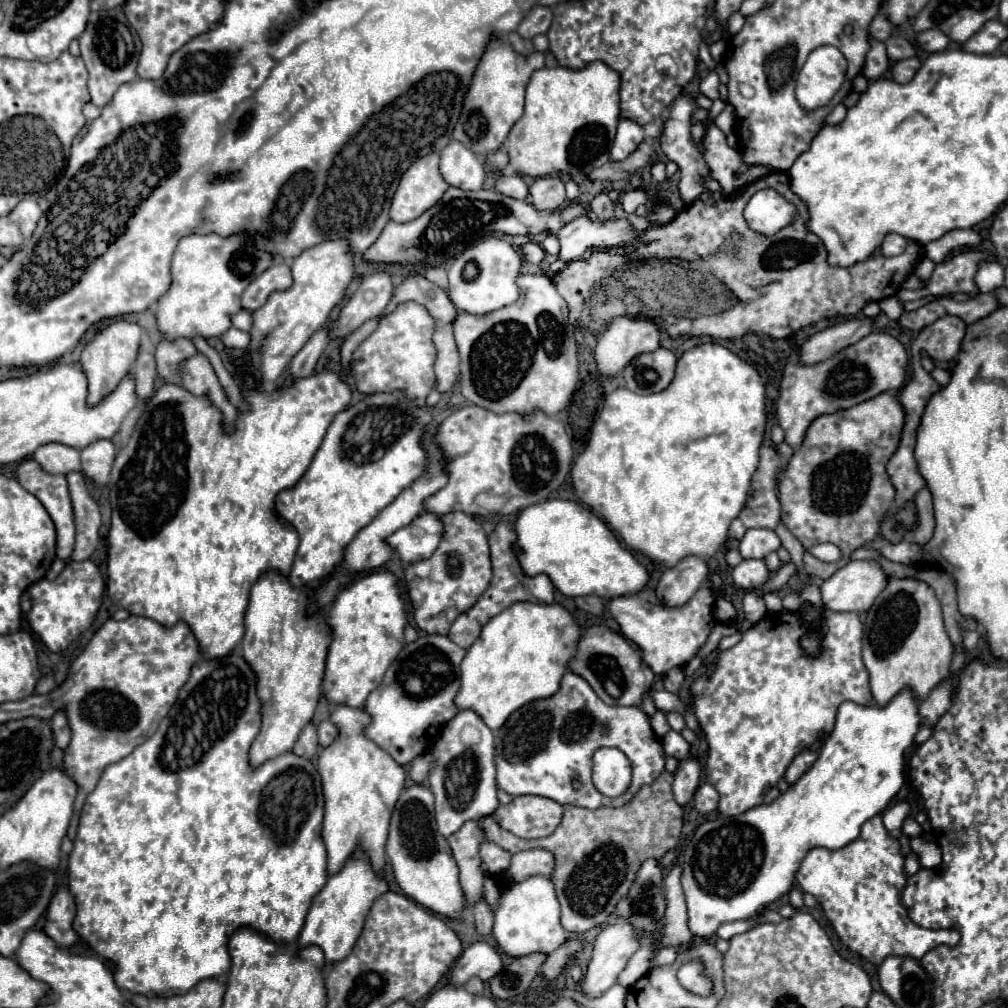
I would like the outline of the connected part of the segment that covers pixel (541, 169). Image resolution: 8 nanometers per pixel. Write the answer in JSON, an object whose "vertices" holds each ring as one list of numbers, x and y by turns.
{"vertices":[[590,63,586,69,572,71,564,67,554,69,538,69,532,73,530,83,526,87,526,109,524,115,510,129,510,135,504,143,504,151,508,153,508,165,504,167,504,175,530,175,534,179,548,177,554,173,568,175,576,183,584,181,594,167,608,163,608,147,614,141,616,125,618,125,618,87,620,77,606,63]]}

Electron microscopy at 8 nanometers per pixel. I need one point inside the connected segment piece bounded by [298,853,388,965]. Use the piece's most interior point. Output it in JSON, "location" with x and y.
{"location":[334,922]}

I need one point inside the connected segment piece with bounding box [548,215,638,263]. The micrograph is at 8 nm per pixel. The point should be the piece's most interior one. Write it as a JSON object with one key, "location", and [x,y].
{"location":[581,234]}

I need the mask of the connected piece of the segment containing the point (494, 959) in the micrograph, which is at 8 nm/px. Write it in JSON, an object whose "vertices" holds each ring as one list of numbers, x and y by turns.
{"vertices":[[478,941,464,949,464,953,456,959,456,963,450,969,448,985,462,987,470,977,480,977,482,981,488,981,500,969,502,969,500,953,486,941]]}

